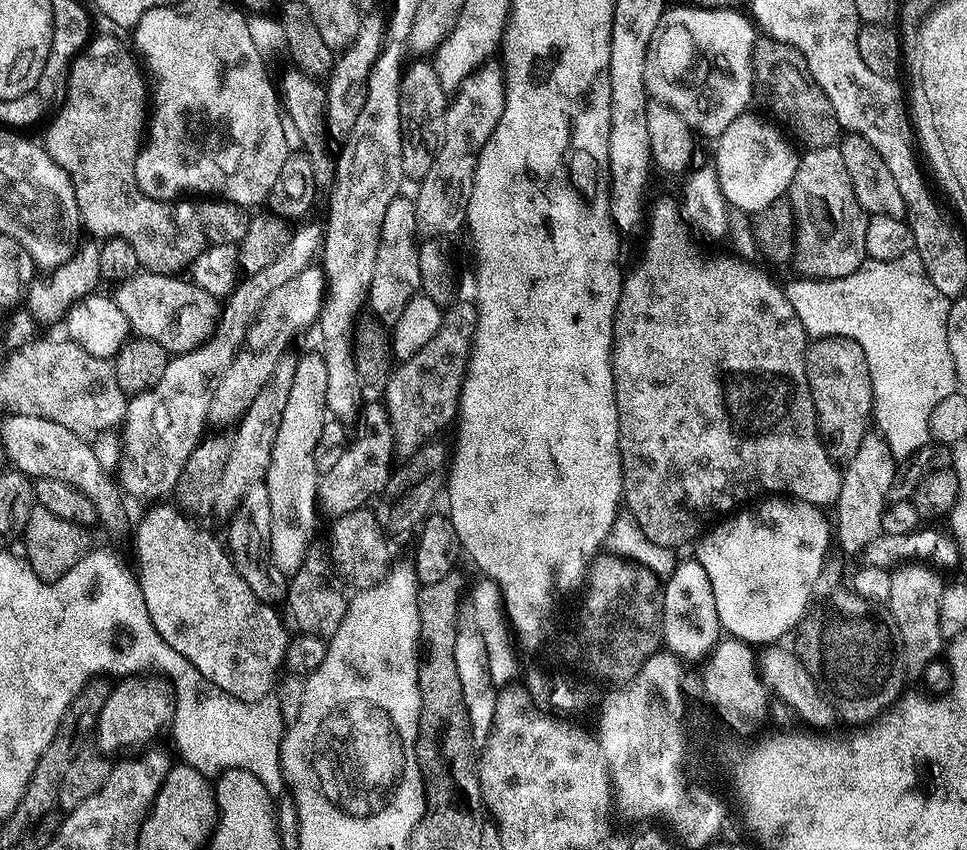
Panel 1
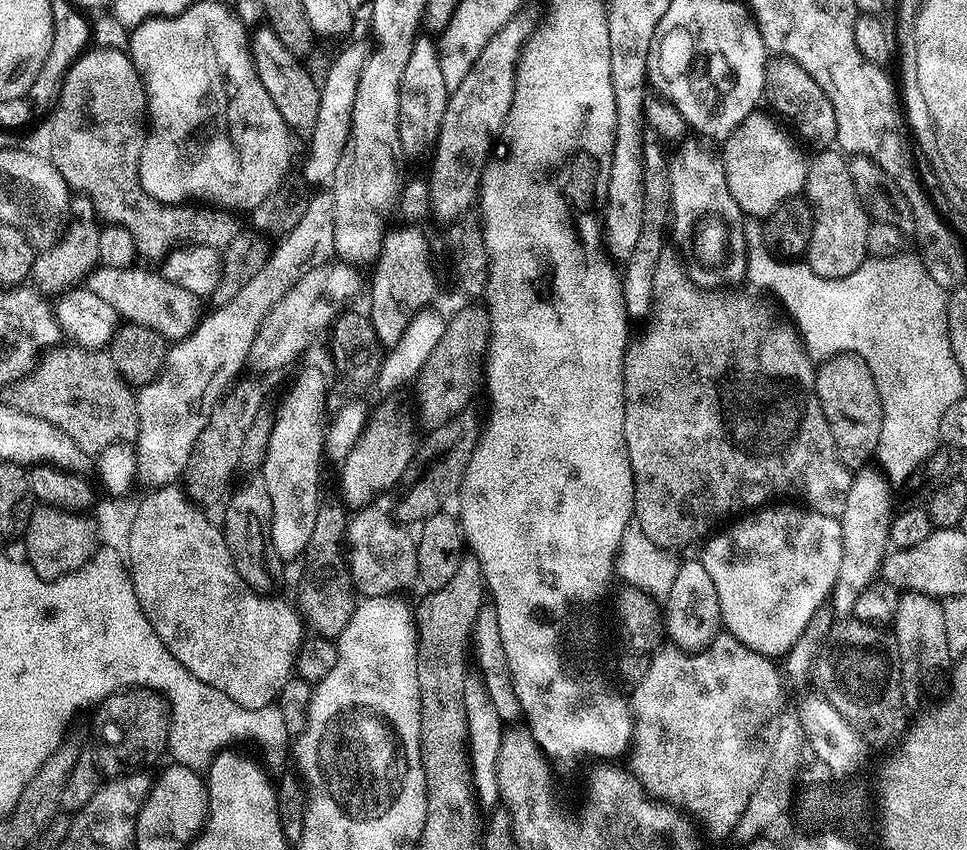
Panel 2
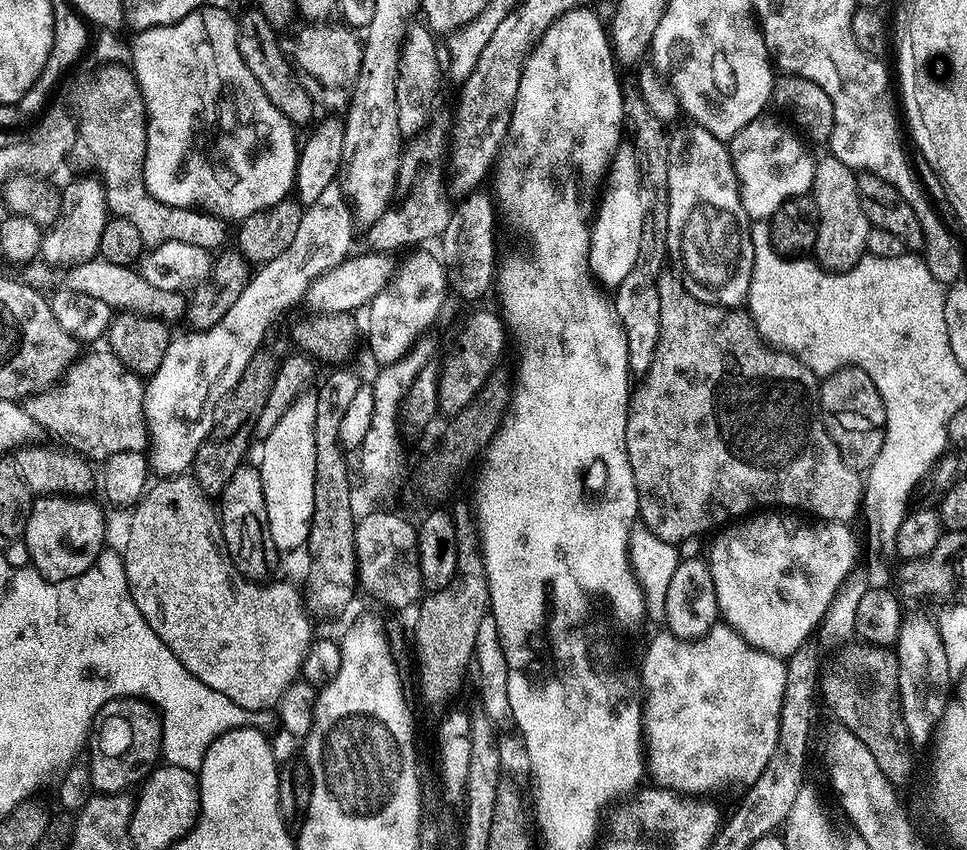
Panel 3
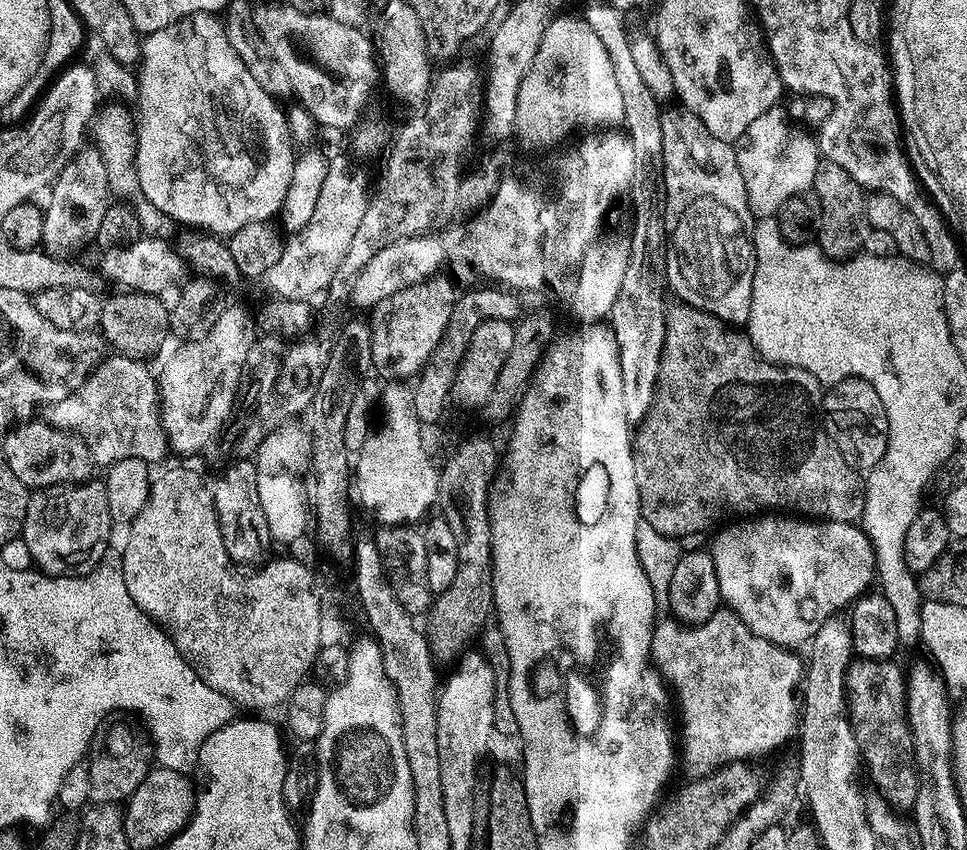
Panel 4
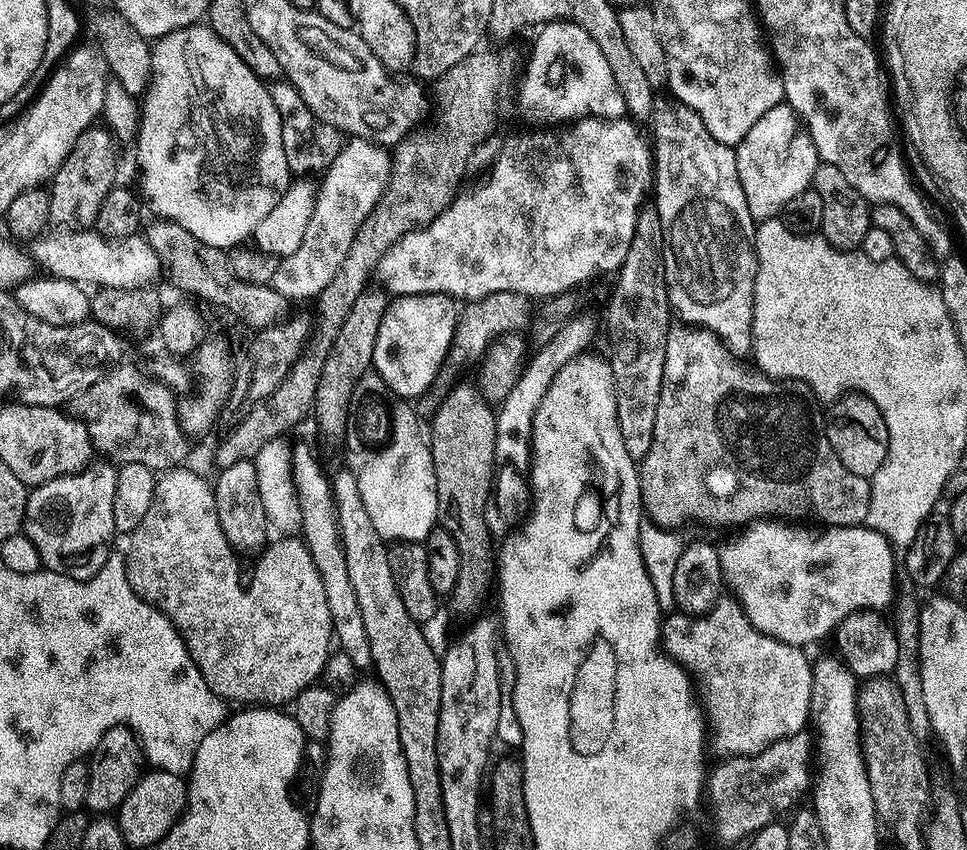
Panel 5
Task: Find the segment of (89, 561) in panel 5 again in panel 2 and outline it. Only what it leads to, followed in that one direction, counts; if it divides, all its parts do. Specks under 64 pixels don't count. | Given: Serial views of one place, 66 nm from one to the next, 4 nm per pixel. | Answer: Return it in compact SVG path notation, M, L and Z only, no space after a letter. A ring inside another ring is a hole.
M47 506L33 507L23 540L28 551L26 563L43 580L61 580L66 574L80 571L98 548L97 530L87 515Z

